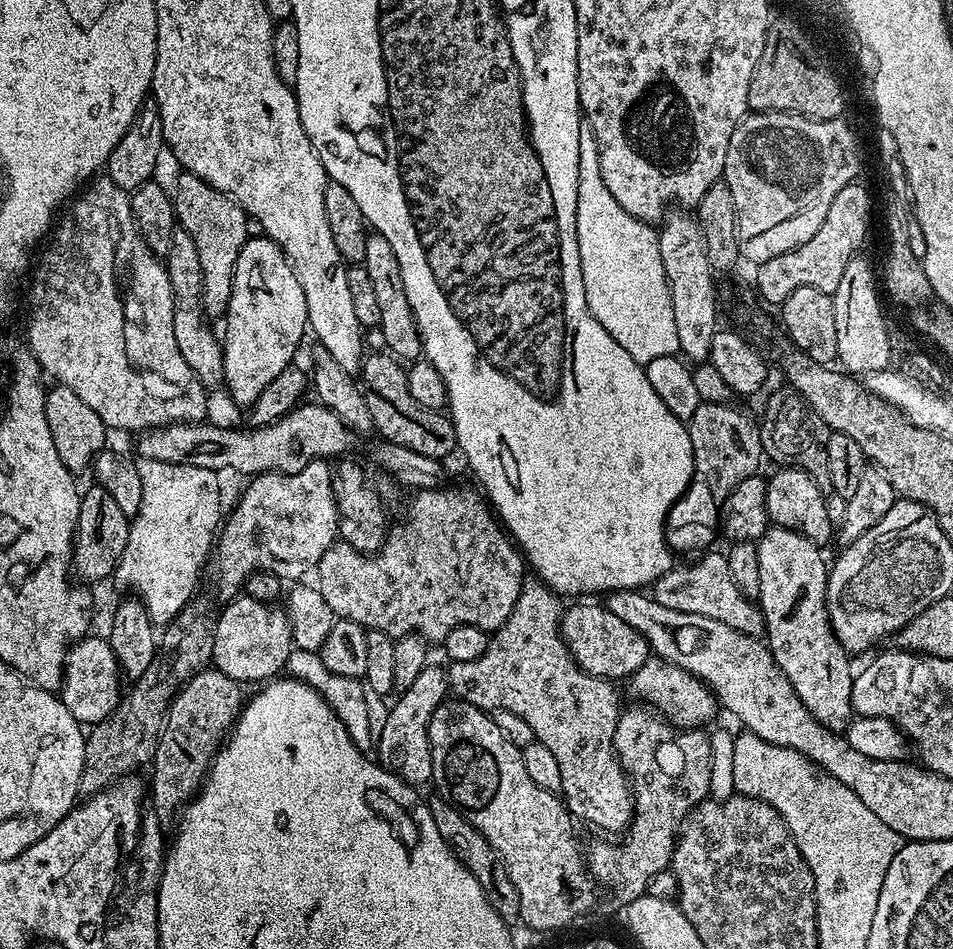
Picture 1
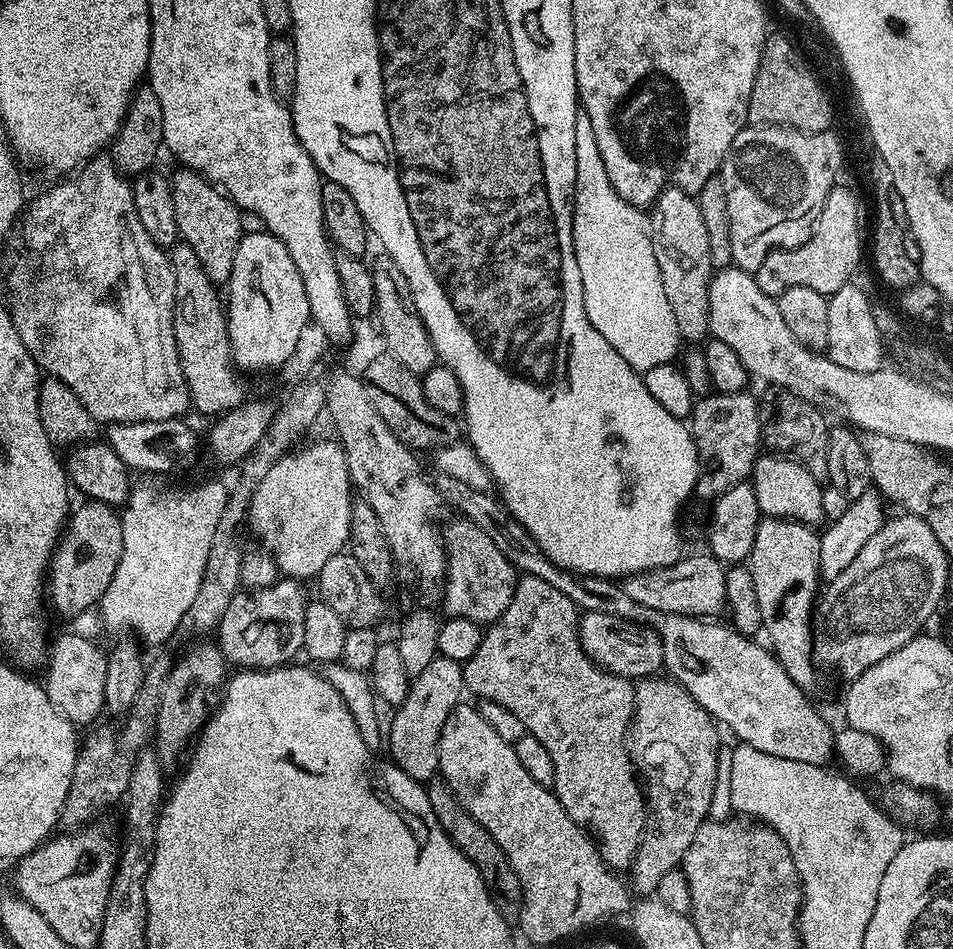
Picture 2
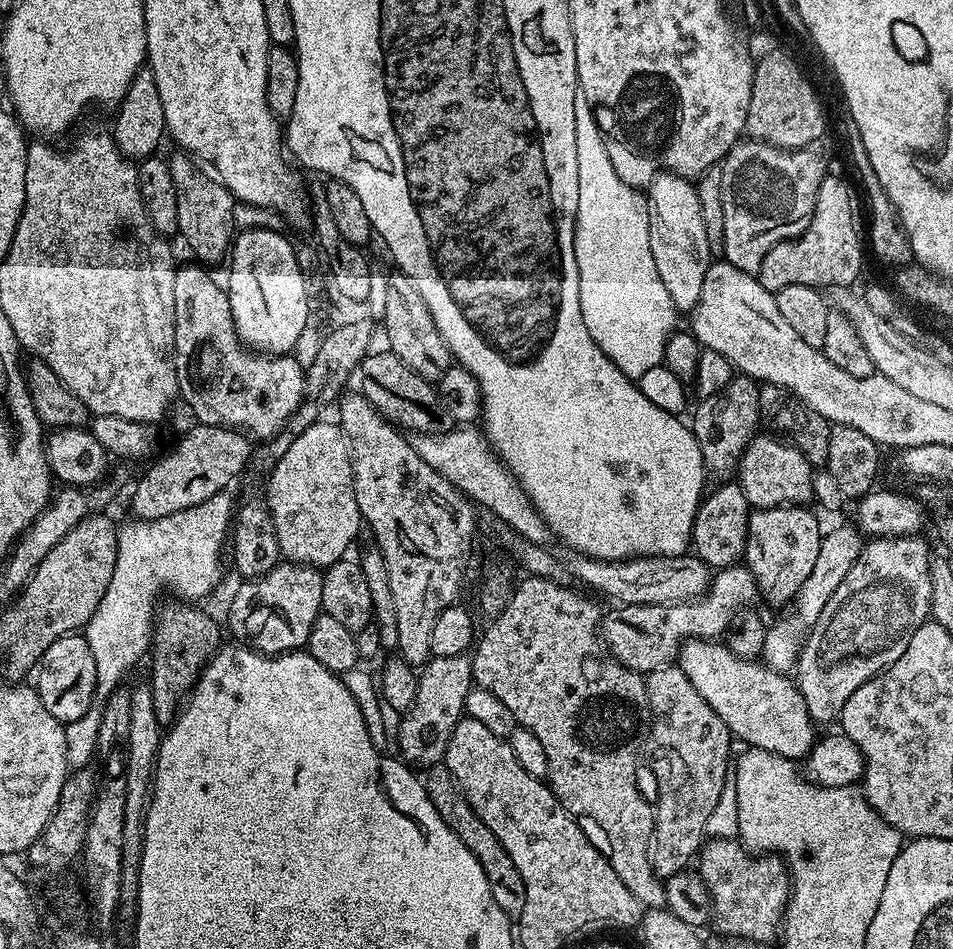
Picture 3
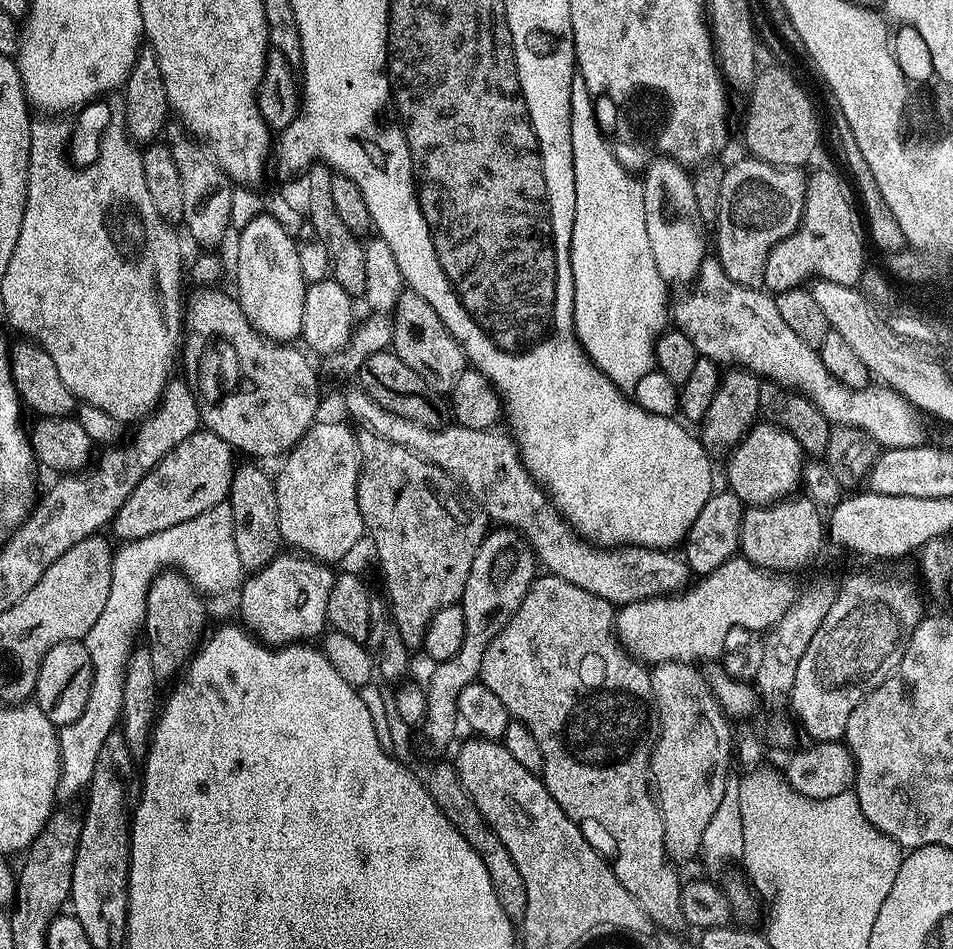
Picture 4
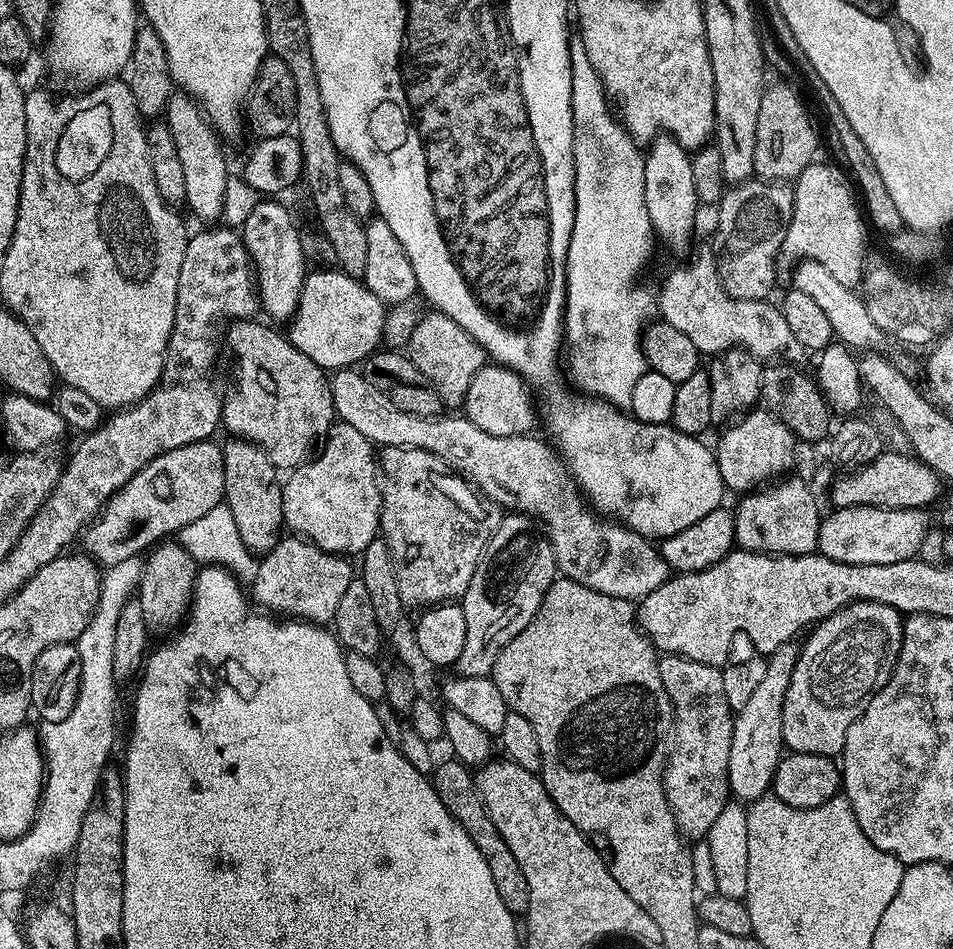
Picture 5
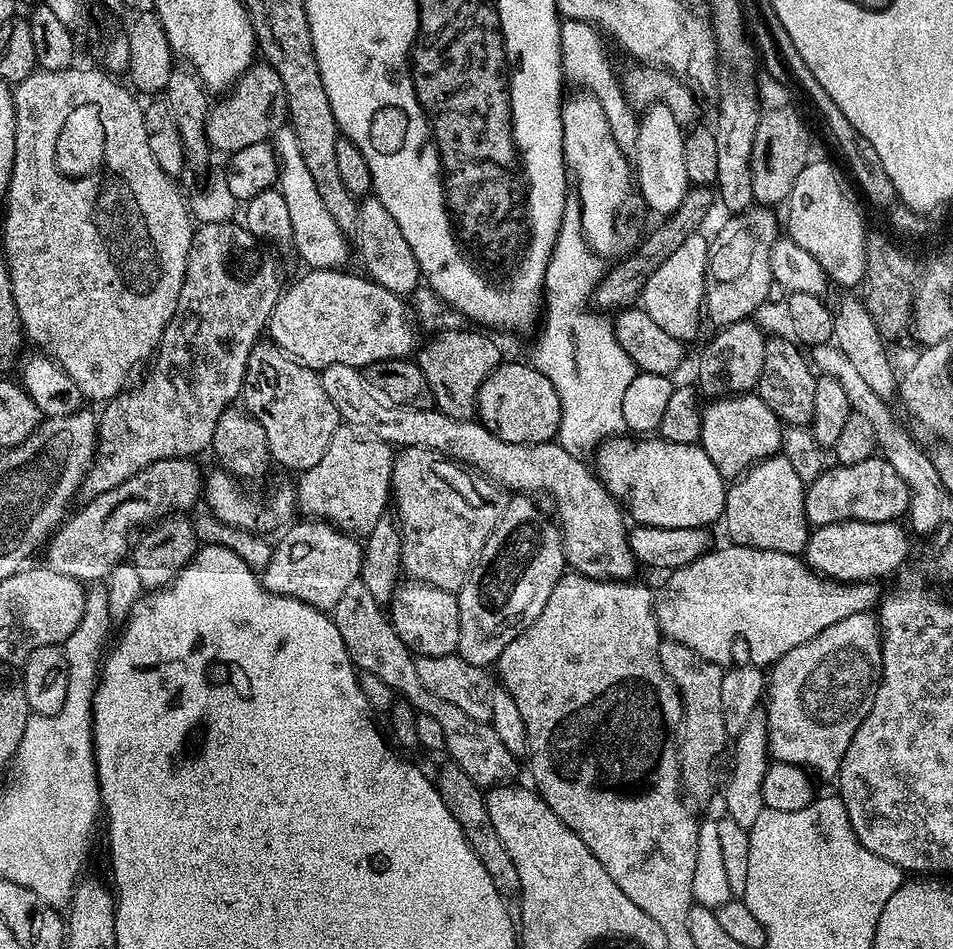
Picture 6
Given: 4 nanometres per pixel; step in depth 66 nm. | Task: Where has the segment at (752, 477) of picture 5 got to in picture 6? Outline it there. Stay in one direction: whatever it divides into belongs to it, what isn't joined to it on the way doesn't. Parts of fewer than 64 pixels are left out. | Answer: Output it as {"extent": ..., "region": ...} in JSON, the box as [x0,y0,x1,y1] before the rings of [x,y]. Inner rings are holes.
{"extent":[699,394,784,482],"region":[[[758,394],[721,396],[705,403],[702,408],[702,434],[699,445],[704,449],[706,458],[714,462],[718,474],[725,481],[732,482],[744,475],[749,468],[767,456],[780,452],[784,428],[782,421],[762,402]]]}

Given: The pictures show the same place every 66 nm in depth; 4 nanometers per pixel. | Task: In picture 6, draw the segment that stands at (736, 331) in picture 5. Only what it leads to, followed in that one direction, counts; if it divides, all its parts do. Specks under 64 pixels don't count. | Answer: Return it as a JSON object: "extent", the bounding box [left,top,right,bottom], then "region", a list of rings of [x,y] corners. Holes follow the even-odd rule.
{"extent":[639,235,710,342],"region":[[[700,235],[688,236],[682,246],[678,246],[678,250],[674,250],[674,254],[670,254],[670,258],[666,258],[666,262],[662,262],[658,270],[650,274],[639,298],[644,312],[654,318],[656,325],[662,326],[666,334],[674,334],[674,338],[685,342],[691,342],[695,338],[704,306],[710,240],[707,235]]]}

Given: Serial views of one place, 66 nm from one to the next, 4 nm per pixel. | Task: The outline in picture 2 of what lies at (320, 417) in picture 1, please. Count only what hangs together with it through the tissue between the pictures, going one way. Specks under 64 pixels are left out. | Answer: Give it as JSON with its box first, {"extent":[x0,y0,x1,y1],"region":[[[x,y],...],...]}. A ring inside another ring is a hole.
{"extent":[106,419,202,473],"region":[[[187,419],[147,420],[146,422],[126,422],[113,424],[107,429],[106,442],[122,458],[122,462],[133,473],[172,472],[175,468],[188,468],[196,460],[196,447],[202,440],[196,437],[196,432],[187,424]]]}

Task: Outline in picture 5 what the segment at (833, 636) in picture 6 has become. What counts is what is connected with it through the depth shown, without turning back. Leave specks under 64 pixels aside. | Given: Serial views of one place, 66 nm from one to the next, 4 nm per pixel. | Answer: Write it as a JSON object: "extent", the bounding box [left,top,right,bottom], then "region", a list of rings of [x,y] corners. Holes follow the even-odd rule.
{"extent":[782,600,904,757],"region":[[[855,600],[853,604],[847,604],[845,608],[839,608],[833,616],[827,616],[819,624],[815,625],[807,633],[808,641],[805,642],[804,648],[799,649],[796,657],[794,672],[790,678],[784,705],[782,706],[782,738],[784,746],[788,752],[805,752],[806,754],[822,754],[823,756],[839,757],[844,751],[846,742],[846,730],[850,730],[853,722],[860,717],[862,710],[868,704],[868,697],[877,692],[880,687],[888,681],[892,668],[896,664],[896,659],[900,653],[900,643],[904,637],[904,620],[902,614],[896,608],[891,608],[888,604],[879,604],[873,600]]]}

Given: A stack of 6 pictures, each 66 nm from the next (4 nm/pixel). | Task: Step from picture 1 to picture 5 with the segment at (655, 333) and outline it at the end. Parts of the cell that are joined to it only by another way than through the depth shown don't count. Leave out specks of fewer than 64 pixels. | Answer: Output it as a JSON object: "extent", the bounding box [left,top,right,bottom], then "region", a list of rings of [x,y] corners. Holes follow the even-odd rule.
{"extent":[562,42,658,406],"region":[[[579,42],[573,43],[568,49],[570,62],[572,63],[572,121],[574,122],[574,138],[572,139],[572,157],[576,163],[576,213],[574,214],[574,226],[568,243],[568,260],[564,263],[564,326],[562,329],[562,344],[568,347],[568,368],[572,371],[572,380],[581,388],[581,393],[592,398],[599,398],[613,406],[627,405],[630,394],[634,394],[634,385],[638,378],[649,371],[648,363],[644,360],[644,351],[640,348],[642,333],[649,323],[651,312],[655,313],[658,308],[658,300],[643,288],[636,284],[644,263],[648,260],[648,247],[654,244],[654,233],[652,223],[646,210],[646,174],[644,173],[643,151],[639,152],[637,141],[632,139],[632,133],[620,123],[610,107],[609,97],[604,94],[604,87],[594,70],[590,66],[590,58],[586,58],[586,50]]]}

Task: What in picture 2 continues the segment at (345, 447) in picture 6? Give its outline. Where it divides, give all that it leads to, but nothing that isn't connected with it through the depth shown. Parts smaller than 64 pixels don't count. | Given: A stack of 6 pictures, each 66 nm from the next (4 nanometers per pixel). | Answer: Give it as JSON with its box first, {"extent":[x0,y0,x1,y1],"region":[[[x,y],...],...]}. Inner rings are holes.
{"extent":[246,439,354,578],"region":[[[335,439],[316,440],[270,466],[270,474],[254,490],[246,524],[264,539],[263,547],[276,558],[285,577],[316,578],[330,558],[345,551],[353,503],[354,485],[348,476],[344,449]]]}

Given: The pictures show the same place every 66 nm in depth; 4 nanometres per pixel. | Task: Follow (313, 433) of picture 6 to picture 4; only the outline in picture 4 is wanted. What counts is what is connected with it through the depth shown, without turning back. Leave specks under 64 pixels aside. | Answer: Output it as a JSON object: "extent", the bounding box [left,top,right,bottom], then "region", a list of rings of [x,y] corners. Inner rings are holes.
{"extent":[182,288,320,458],"region":[[[212,288],[198,289],[200,291],[193,294],[192,297],[187,297],[186,307],[182,312],[182,360],[184,356],[184,372],[188,384],[192,388],[192,393],[196,396],[196,402],[200,406],[200,418],[205,429],[212,431],[218,437],[224,439],[229,446],[237,453],[245,452],[245,457],[260,458],[256,456],[277,456],[283,457],[285,454],[292,451],[309,428],[317,423],[318,416],[316,411],[320,408],[320,384],[316,381],[316,372],[312,369],[312,364],[299,352],[298,349],[292,348],[291,343],[281,342],[279,340],[269,340],[258,331],[258,329],[250,323],[246,318],[244,311],[240,309],[239,304],[231,295],[226,296],[222,292],[214,292]]]}

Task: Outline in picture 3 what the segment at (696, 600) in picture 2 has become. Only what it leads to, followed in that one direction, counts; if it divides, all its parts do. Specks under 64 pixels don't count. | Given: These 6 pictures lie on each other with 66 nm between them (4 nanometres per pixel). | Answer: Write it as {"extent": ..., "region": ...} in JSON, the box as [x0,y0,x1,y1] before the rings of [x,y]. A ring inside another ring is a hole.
{"extent":[570,554,710,605],"region":[[[685,554],[683,556],[633,556],[631,560],[591,560],[589,556],[577,555],[576,561],[570,564],[570,571],[577,581],[581,580],[585,584],[585,589],[593,588],[596,592],[601,592],[604,596],[616,600],[617,605],[625,604],[685,604],[688,600],[697,600],[699,596],[703,596],[710,587],[710,569],[707,564],[701,562],[694,554]]]}

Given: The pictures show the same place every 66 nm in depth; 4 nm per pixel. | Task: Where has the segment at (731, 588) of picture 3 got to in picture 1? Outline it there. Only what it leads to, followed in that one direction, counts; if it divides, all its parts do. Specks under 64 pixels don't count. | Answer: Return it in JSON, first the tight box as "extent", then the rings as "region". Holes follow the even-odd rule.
{"extent":[560,602,650,682],"region":[[[584,602],[573,603],[576,604],[573,608],[565,607],[560,618],[560,633],[570,650],[570,654],[578,662],[578,666],[582,670],[586,670],[586,674],[598,676],[602,680],[620,682],[623,676],[624,679],[632,677],[650,659],[650,649],[644,635],[638,630],[626,626],[626,622],[622,622],[622,618],[615,616],[609,608],[604,607],[603,603],[580,603]]]}

